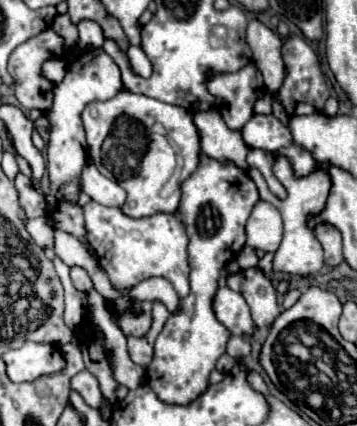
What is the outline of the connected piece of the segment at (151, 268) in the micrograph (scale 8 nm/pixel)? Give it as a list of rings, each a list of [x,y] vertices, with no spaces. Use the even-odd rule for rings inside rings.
[[[90,200],[84,206],[86,238],[96,250],[98,264],[106,270],[116,290],[128,290],[136,282],[152,276],[162,276],[172,282],[180,298],[188,294],[188,236],[184,224],[166,212],[158,212],[148,218],[132,220],[120,212],[120,208],[108,208]]]

